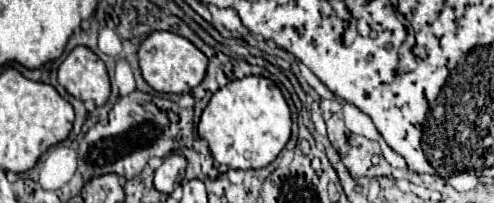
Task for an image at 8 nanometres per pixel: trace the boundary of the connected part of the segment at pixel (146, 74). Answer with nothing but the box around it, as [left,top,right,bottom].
[139,31,207,93]

